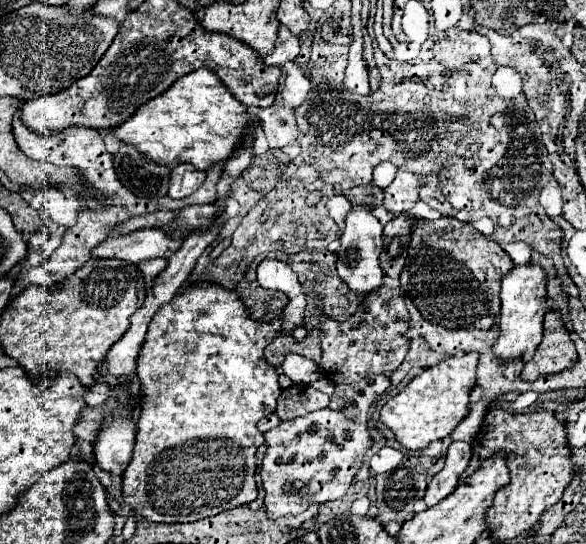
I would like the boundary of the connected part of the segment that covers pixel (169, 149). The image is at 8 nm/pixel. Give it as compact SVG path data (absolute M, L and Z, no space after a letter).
M207 68L179 78L165 94L145 102L137 112L121 122L121 126L109 128L109 132L123 144L131 144L145 158L161 166L175 168L177 164L191 164L197 170L207 170L211 164L221 162L233 154L235 144L241 140L241 130L247 128L247 108L235 100L235 96L221 84L221 80Z

